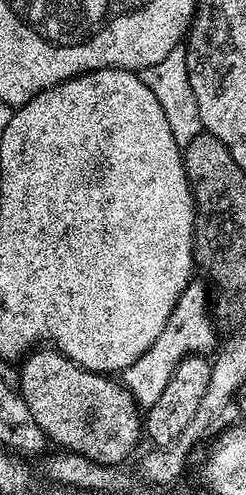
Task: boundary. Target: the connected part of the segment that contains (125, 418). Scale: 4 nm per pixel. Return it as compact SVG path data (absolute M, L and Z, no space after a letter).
M53 348L35 349L24 365L21 396L55 447L113 467L137 448L138 437L141 439L144 434L144 418L134 394L121 381L113 382L113 377L97 372L80 372L69 358Z

